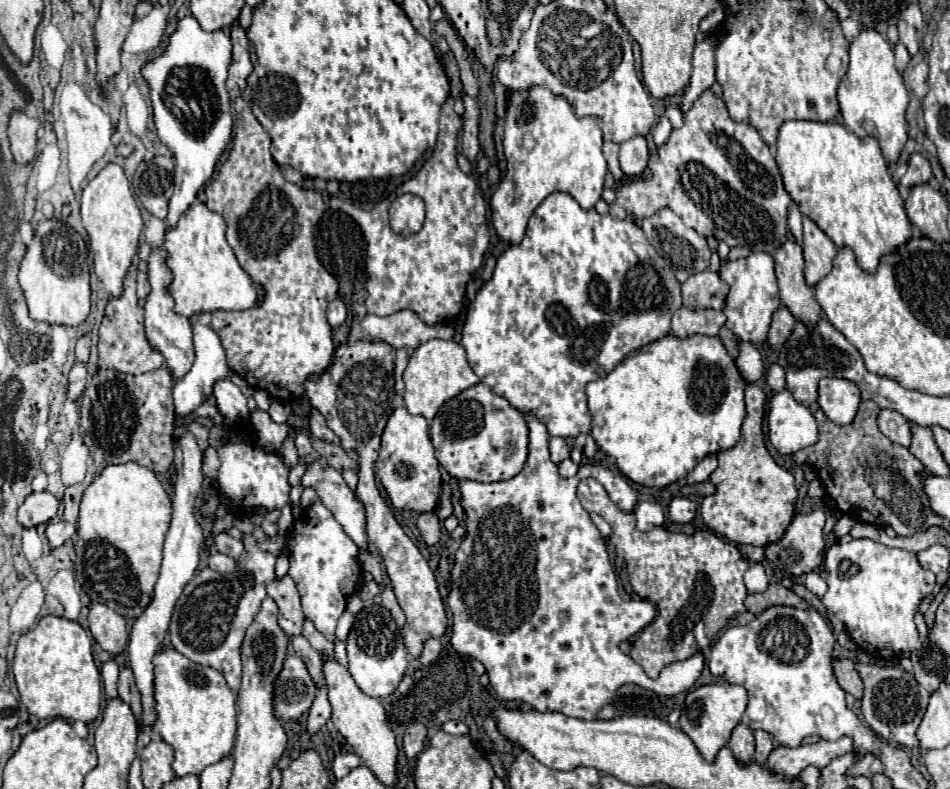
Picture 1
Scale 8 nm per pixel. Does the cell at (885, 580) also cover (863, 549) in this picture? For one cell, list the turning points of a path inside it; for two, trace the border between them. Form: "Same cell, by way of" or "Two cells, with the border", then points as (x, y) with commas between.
Same cell, by way of (867, 564)

